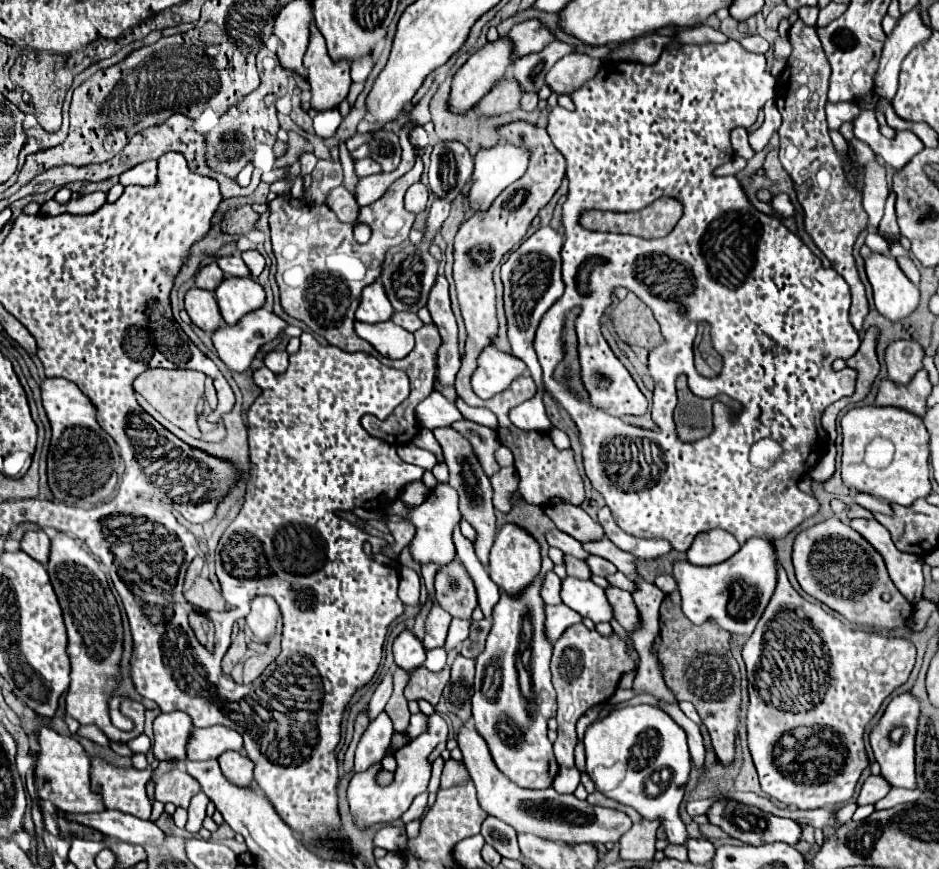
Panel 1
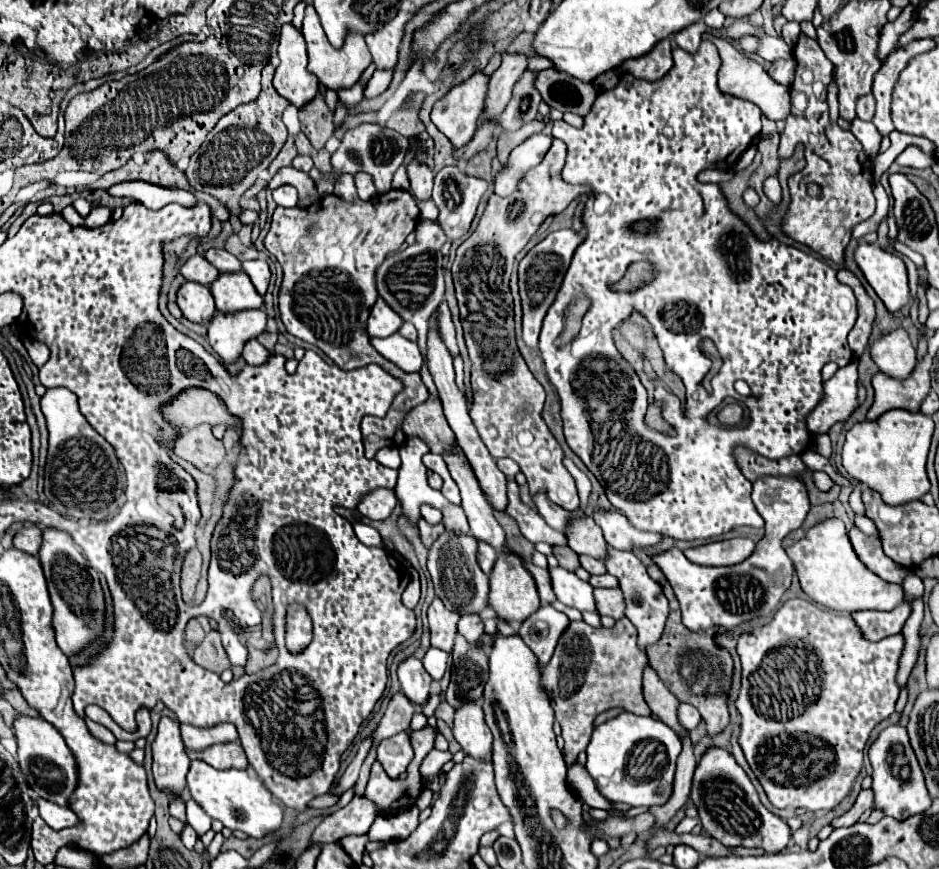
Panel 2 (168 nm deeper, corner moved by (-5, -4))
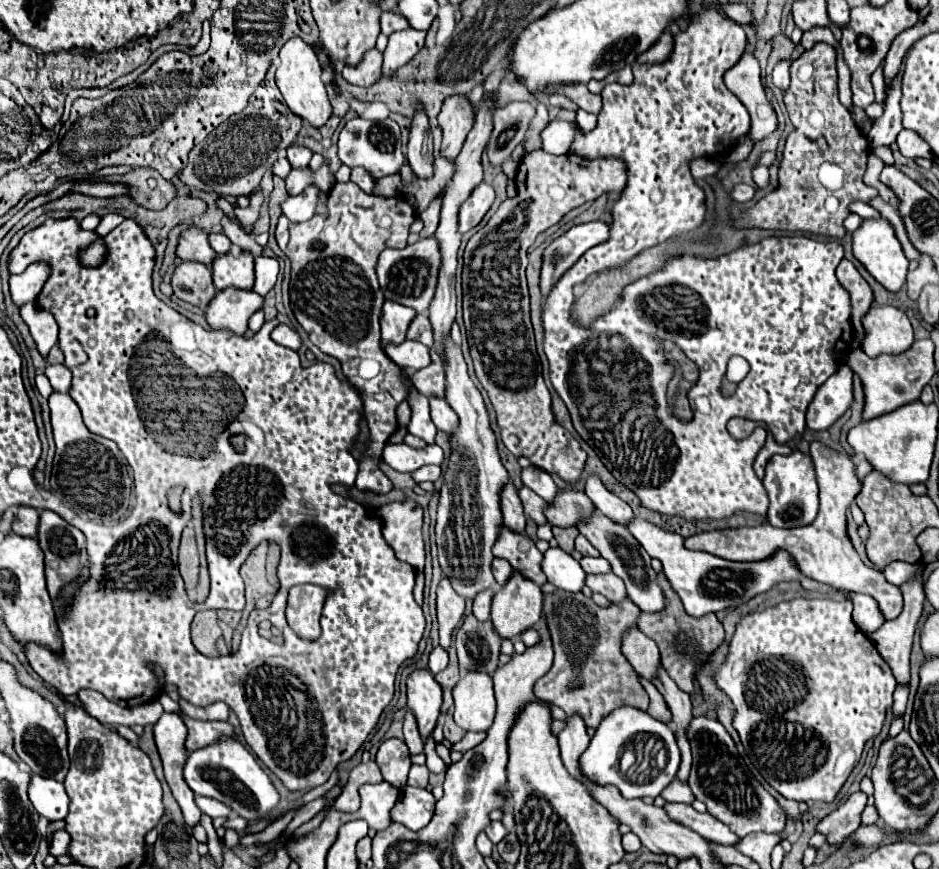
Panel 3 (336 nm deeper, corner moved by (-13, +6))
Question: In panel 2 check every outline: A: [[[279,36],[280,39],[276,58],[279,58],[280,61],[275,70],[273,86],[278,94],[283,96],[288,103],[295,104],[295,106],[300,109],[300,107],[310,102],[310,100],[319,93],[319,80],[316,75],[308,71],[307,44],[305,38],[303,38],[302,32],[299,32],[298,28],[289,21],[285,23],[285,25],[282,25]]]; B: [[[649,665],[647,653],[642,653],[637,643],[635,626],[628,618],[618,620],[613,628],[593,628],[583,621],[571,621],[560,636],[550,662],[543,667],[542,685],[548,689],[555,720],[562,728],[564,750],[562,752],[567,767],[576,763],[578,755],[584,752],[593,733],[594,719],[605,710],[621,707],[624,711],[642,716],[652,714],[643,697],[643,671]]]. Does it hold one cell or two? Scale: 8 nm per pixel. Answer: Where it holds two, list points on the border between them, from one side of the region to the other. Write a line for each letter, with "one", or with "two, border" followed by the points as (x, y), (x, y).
A: one
B: one

